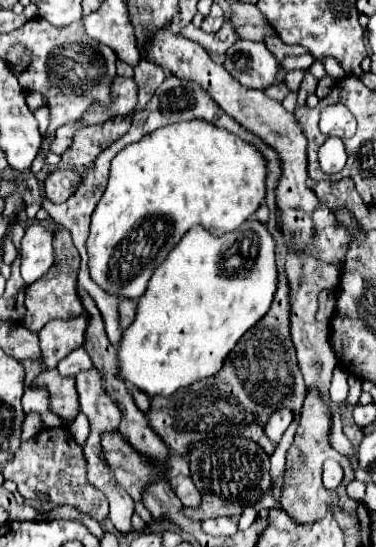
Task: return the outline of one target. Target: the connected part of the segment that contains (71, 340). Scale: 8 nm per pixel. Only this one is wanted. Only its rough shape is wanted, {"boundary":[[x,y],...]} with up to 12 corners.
{"boundary":[[89,316],[51,320],[39,332],[47,368],[83,346]]}

